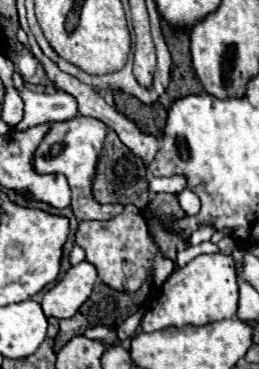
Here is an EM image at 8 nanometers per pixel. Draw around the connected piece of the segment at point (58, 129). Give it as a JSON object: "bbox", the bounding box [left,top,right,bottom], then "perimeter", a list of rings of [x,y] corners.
{"bbox":[33,117,111,221],"perimeter":[[[75,117],[69,121],[53,123],[49,133],[43,137],[39,143],[35,157],[33,157],[33,167],[35,173],[45,175],[45,173],[63,173],[67,177],[67,183],[71,187],[71,207],[73,213],[79,221],[85,219],[97,219],[97,221],[109,221],[111,219],[111,205],[99,205],[91,197],[91,181],[97,165],[97,157],[101,153],[101,145],[105,141],[105,125],[101,121],[93,121],[93,117]]]}

